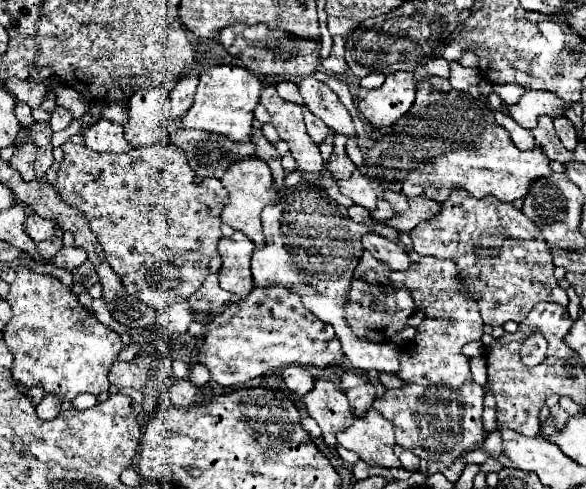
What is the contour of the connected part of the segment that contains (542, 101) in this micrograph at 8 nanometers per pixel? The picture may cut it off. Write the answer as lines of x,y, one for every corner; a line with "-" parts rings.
526,91
516,105
506,105
504,111
524,129
534,129
538,115
564,115
564,103
550,91

